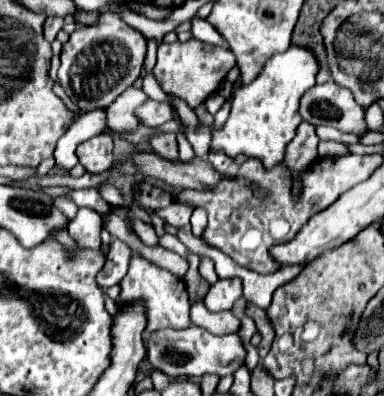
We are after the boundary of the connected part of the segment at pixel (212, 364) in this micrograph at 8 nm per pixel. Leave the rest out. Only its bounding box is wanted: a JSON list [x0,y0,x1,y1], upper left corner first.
[146,326,246,378]

